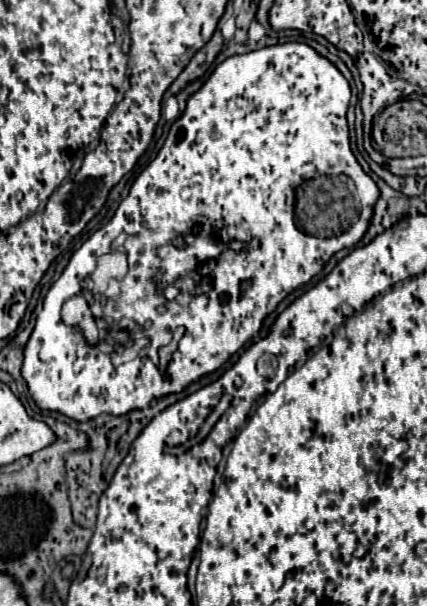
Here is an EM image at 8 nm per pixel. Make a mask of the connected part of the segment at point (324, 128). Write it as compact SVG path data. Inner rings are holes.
M304 43L272 45L244 55L232 55L222 61L202 85L202 89L190 97L184 115L180 115L170 127L164 147L158 151L156 159L138 175L128 197L120 203L116 215L72 255L60 279L46 293L44 309L38 315L36 327L26 343L22 363L22 377L26 379L28 391L36 405L40 409L64 413L76 421L88 421L100 413L124 415L132 409L144 409L152 399L155 400L148 407L155 406L159 402L158 397L180 393L192 381L216 371L240 347L256 341L262 319L272 313L288 293L318 275L322 271L322 263L326 263L336 251L358 243L368 229L372 207L380 191L376 183L362 171L360 163L350 151L346 125L348 103L350 85L344 75L328 59L320 57ZM316 175L346 175L346 179L354 179L354 187L358 187L358 203L362 203L358 219L354 219L354 223L350 223L342 235L330 235L330 239L314 239L314 235L302 235L292 219L294 191L298 183L313 179ZM122 231L128 233L128 253L130 261L134 261L128 277L142 277L140 267L154 267L148 271L152 273L148 275L148 283L155 281L160 289L162 283L168 286L161 289L166 299L158 297L158 305L162 301L158 311L162 313L164 307L166 311L162 315L156 313L156 337L152 337L150 347L134 361L114 367L108 353L92 351L82 341L78 331L62 323L60 307L68 297L82 291L82 279L86 279L96 269L98 257L104 255L108 247L112 247L114 239ZM198 233L202 237L189 241L185 249L175 248L182 247L188 235ZM222 293L228 295L226 303L220 303Z

